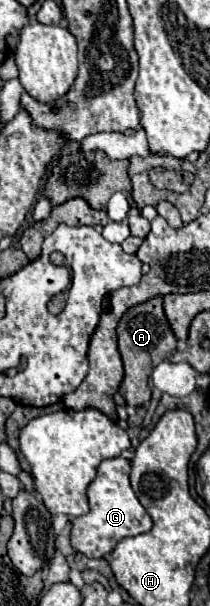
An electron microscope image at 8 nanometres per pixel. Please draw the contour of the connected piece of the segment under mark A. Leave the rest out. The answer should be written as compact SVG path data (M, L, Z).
M152 298L148 302L136 304L126 310L126 314L118 322L118 350L124 362L124 380L120 384L120 394L124 396L128 406L146 406L150 402L150 386L148 378L156 362L166 360L176 350L176 336L166 320L162 298Z

